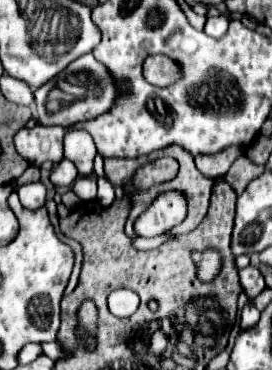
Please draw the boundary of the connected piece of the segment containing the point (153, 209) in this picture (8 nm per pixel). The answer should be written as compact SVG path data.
M168 190L160 196L156 196L148 204L148 208L136 218L134 232L144 238L160 236L166 230L184 222L186 214L188 214L186 196L180 190Z

